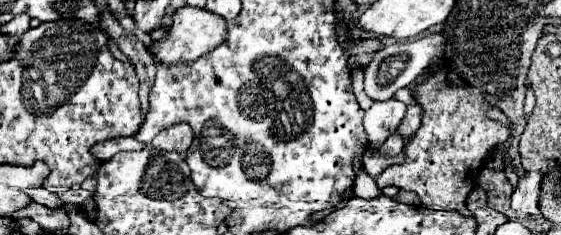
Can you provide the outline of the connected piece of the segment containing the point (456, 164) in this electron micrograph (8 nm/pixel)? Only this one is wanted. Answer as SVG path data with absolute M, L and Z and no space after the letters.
M444 64L436 68L434 74L430 72L426 82L416 88L416 100L422 106L422 124L412 138L404 140L402 152L406 160L388 166L378 178L378 186L384 188L386 184L392 184L402 190L412 190L428 208L454 208L468 216L466 198L476 186L474 182L480 174L484 158L496 144L508 140L510 130L500 122L486 118L486 100L480 90L468 86L456 70L448 70L444 76Z

